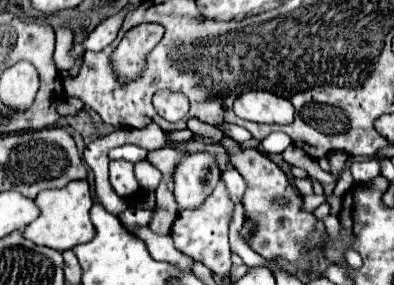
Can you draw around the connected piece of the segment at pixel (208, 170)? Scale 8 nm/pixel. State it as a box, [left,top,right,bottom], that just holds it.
[174,155,220,213]

